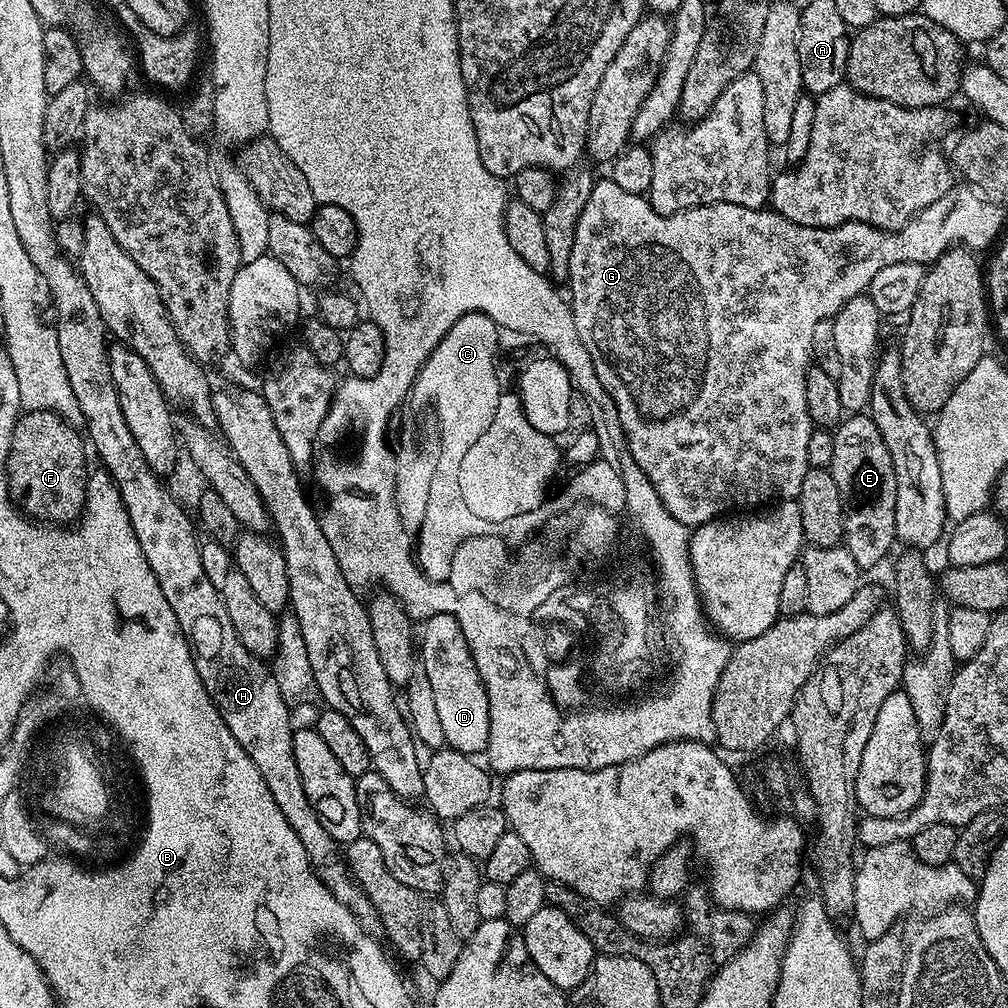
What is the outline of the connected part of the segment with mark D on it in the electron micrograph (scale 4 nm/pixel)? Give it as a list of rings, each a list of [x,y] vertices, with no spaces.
[[[450,613],[434,614],[423,621],[422,628],[424,641],[418,644],[418,660],[434,690],[435,707],[442,722],[445,745],[475,757],[489,747],[492,731],[487,690],[471,657],[470,646],[463,637],[462,627]]]

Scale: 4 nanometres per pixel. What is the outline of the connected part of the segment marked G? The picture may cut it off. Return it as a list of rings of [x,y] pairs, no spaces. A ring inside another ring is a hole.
[[[610,178],[597,179],[590,190],[590,199],[586,201],[586,207],[578,218],[578,230],[574,230],[566,287],[572,291],[570,303],[574,326],[578,326],[578,338],[582,338],[594,362],[598,382],[602,382],[604,391],[610,397],[614,415],[624,431],[624,443],[637,466],[648,473],[648,480],[662,498],[662,506],[666,506],[666,510],[670,510],[678,522],[695,526],[707,520],[715,520],[729,510],[752,510],[757,506],[768,506],[773,502],[799,497],[802,478],[809,470],[806,446],[810,443],[814,427],[806,410],[806,374],[813,363],[812,343],[818,322],[831,320],[838,314],[838,310],[842,310],[842,306],[846,306],[846,302],[850,302],[850,298],[867,293],[874,274],[878,274],[878,270],[883,270],[885,266],[894,266],[894,262],[918,262],[927,266],[957,246],[969,250],[987,249],[1001,235],[999,232],[1004,224],[1004,212],[1001,205],[976,191],[971,184],[960,182],[946,190],[938,202],[926,206],[926,210],[919,212],[897,232],[887,232],[857,220],[833,228],[811,228],[790,222],[771,210],[733,204],[699,204],[697,208],[663,216],[652,208],[652,203],[644,196],[622,190],[622,186]]]

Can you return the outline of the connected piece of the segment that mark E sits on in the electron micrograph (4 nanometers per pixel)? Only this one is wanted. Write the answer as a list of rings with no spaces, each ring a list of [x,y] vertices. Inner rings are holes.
[[[848,414],[836,425],[834,438],[834,462],[830,469],[834,482],[838,482],[838,494],[844,503],[843,547],[854,554],[861,570],[876,568],[888,556],[892,544],[897,543],[894,526],[894,502],[896,501],[896,475],[890,450],[878,434],[871,415]]]

